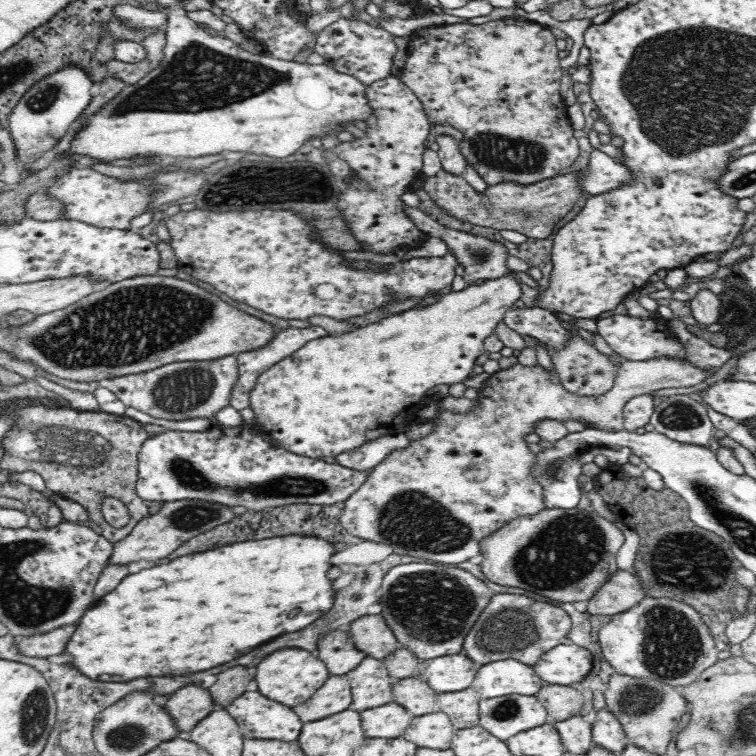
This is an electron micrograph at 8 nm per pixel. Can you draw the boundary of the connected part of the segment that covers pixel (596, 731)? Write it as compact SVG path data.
M607 708L596 711L596 717L591 724L593 744L607 748L613 753L621 753L629 745L621 722Z

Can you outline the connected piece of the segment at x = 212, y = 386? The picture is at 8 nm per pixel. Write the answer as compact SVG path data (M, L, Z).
M236 356L208 361L184 361L169 363L148 373L136 373L100 380L100 386L112 391L122 403L136 408L144 414L164 420L188 420L188 418L213 418L213 416L230 404L230 395L238 378L238 360Z

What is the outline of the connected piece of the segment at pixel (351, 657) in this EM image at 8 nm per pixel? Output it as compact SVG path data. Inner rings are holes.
M332 630L322 640L318 640L315 655L324 661L331 675L345 675L356 668L366 656L356 648L349 631Z

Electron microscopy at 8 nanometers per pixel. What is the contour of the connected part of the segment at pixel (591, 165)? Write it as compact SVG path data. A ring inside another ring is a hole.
M594 148L581 174L581 190L583 194L599 195L632 180L631 172L623 164Z

